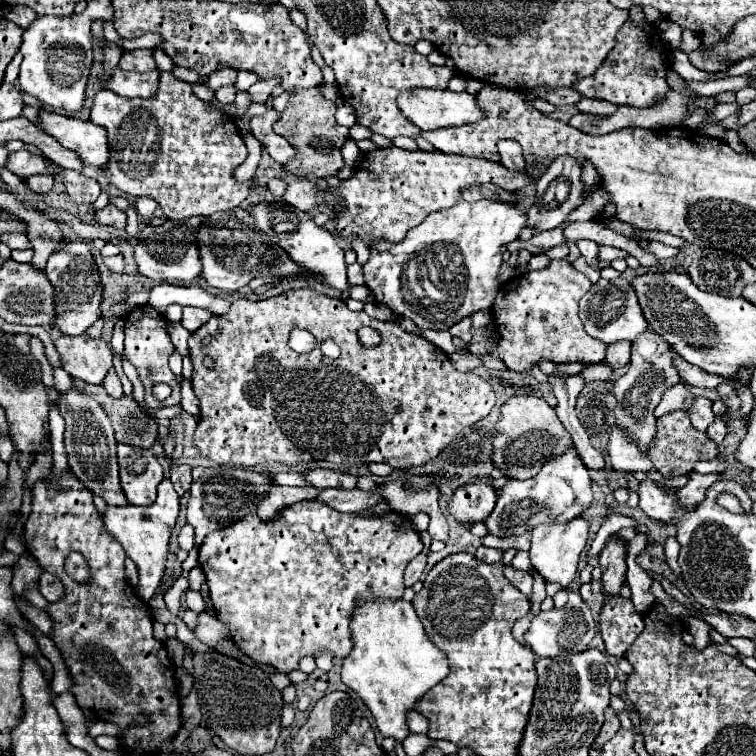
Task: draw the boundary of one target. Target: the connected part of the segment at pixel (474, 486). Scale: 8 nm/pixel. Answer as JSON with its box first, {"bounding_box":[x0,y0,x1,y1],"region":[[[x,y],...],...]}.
{"bounding_box":[448,483,496,523],"region":[[[466,483],[454,489],[448,511],[460,523],[478,523],[492,513],[496,505],[496,491],[486,483]]]}

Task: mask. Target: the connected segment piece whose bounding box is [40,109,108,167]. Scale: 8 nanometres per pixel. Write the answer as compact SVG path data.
M42 109L40 131L54 137L62 147L74 151L84 165L102 167L108 163L106 133L92 121L82 121Z

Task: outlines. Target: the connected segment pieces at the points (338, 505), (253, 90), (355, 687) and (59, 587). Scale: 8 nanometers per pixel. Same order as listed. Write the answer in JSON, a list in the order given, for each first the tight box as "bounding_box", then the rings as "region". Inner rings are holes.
[{"bounding_box":[318,489,382,513],"region":[[[322,489],[318,493],[318,501],[342,513],[358,513],[380,503],[382,493],[380,489],[376,489],[376,493],[366,493],[362,489]]]},{"bounding_box":[248,78,278,103],"region":[[[272,78],[269,80],[258,81],[253,84],[248,89],[251,102],[266,103],[268,97],[278,83],[278,78]]]},{"bounding_box":[342,599,448,741],"region":[[[360,599],[350,621],[350,633],[354,647],[342,663],[342,683],[350,687],[370,709],[376,719],[378,731],[384,737],[394,737],[402,741],[410,731],[406,725],[406,713],[414,709],[414,703],[434,685],[438,685],[448,675],[448,657],[428,639],[412,603],[404,599]]]},{"bounding_box":[40,573,64,601],"region":[[[42,573],[40,575],[40,593],[44,595],[44,599],[46,601],[58,601],[60,597],[64,597],[64,585],[62,585],[62,581],[56,577],[56,575],[52,575],[52,573]]]}]

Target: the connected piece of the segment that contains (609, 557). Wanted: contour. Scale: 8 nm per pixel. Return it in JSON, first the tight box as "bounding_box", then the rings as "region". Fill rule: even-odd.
{"bounding_box":[600,537,626,597],"region":[[[610,537],[600,553],[600,569],[602,569],[602,581],[600,589],[606,597],[620,595],[620,587],[626,581],[626,547],[618,537]]]}

